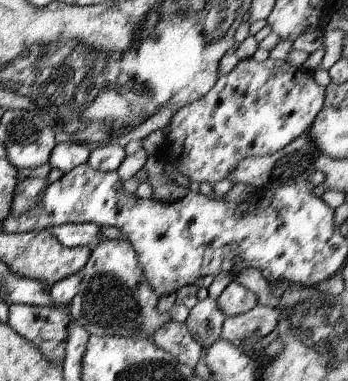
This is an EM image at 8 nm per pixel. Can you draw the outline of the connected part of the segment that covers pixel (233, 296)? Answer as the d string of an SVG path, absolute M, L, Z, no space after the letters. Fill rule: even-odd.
M233 280L218 297L217 306L226 317L239 316L255 308L257 299L255 293Z

